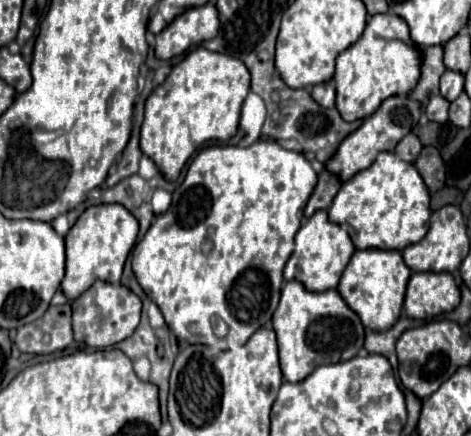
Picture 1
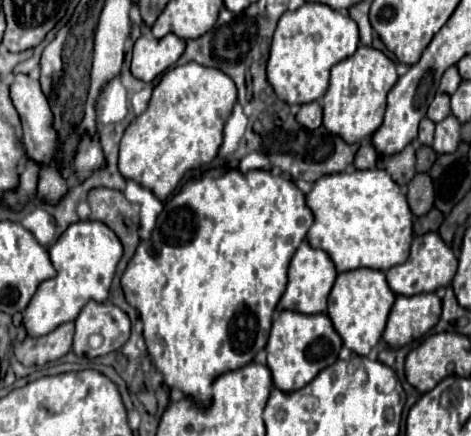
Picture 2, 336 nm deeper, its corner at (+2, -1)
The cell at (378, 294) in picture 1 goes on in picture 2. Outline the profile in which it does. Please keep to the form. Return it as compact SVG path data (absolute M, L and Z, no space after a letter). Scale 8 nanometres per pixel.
M366 267L346 271L336 277L336 283L330 291L328 317L332 319L336 331L340 333L340 337L348 349L352 349L358 355L368 355L384 333L386 319L388 319L394 299L396 299L396 295L388 287L386 275L382 271L366 269Z

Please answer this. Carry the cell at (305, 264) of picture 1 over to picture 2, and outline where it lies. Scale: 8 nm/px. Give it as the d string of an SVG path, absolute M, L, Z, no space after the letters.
M302 241L302 245L296 249L290 269L288 269L288 287L278 303L278 309L292 309L300 313L324 313L328 305L328 293L336 281L336 267L330 259L330 255L322 249L310 247L308 241Z

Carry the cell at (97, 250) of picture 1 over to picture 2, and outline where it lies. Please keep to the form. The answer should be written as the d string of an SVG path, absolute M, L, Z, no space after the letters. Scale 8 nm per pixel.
M78 221L70 225L50 249L50 259L58 275L38 287L24 313L24 327L28 335L40 337L54 331L62 323L74 321L82 307L92 299L106 301L120 257L122 243L116 233L102 221Z

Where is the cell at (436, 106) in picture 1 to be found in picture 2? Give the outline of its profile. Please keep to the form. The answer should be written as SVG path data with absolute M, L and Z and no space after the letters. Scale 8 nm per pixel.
M424 117L424 119L420 121L418 141L420 141L422 145L432 145L432 141L434 141L434 121L432 121L432 119Z

